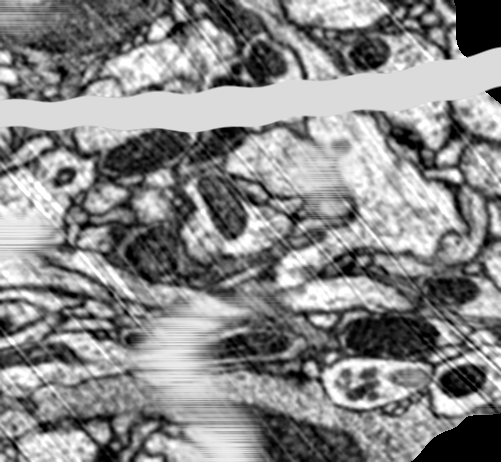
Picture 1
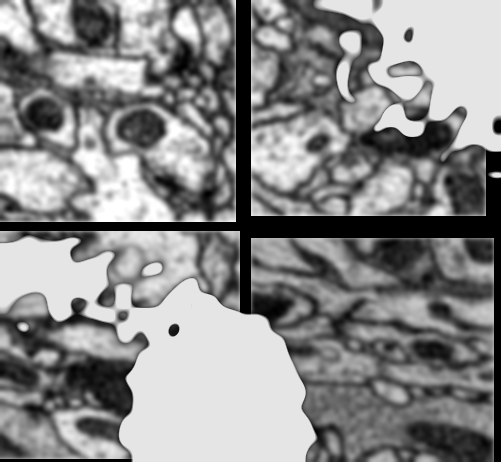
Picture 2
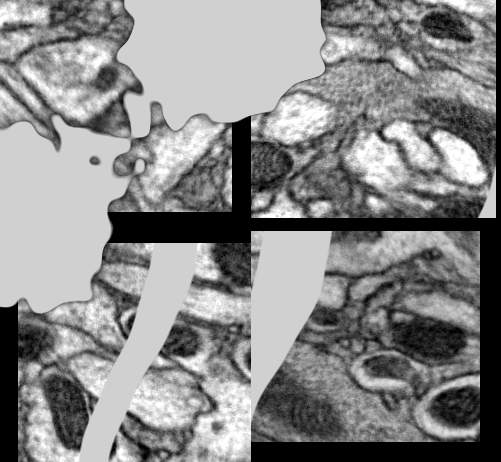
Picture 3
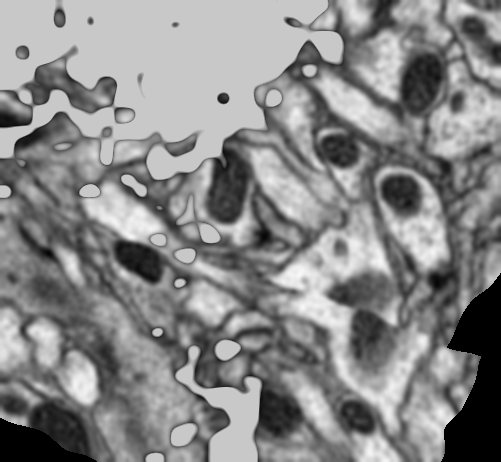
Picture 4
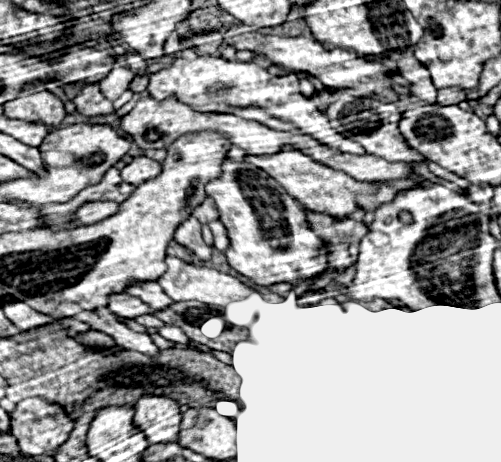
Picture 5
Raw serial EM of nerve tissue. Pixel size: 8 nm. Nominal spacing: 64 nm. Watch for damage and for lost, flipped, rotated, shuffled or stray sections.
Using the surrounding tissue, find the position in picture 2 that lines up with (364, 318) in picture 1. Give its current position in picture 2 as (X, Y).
(83, 360)

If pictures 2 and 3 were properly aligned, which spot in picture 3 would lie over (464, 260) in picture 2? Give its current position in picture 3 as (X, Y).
(55, 443)

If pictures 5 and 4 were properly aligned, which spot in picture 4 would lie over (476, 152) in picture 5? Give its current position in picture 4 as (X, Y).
(422, 230)

